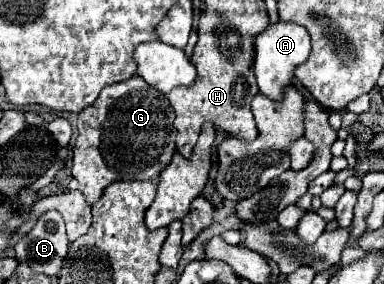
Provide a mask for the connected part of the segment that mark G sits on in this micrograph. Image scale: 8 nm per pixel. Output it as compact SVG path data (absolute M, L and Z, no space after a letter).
M132 75L118 85L108 85L98 95L98 101L78 115L78 137L72 153L72 177L78 181L78 191L84 195L88 205L94 205L112 181L158 181L160 173L168 167L172 155L176 153L174 109L170 107L168 95L158 93L158 89L150 87L138 75Z

